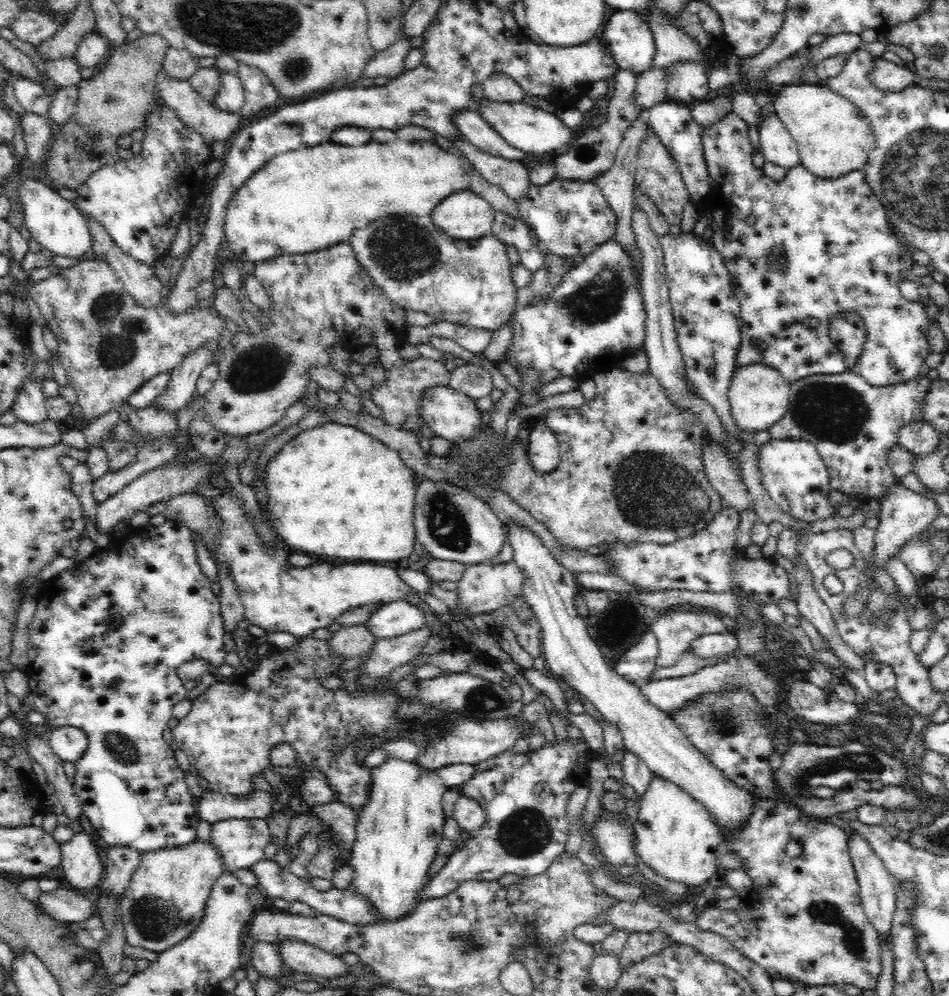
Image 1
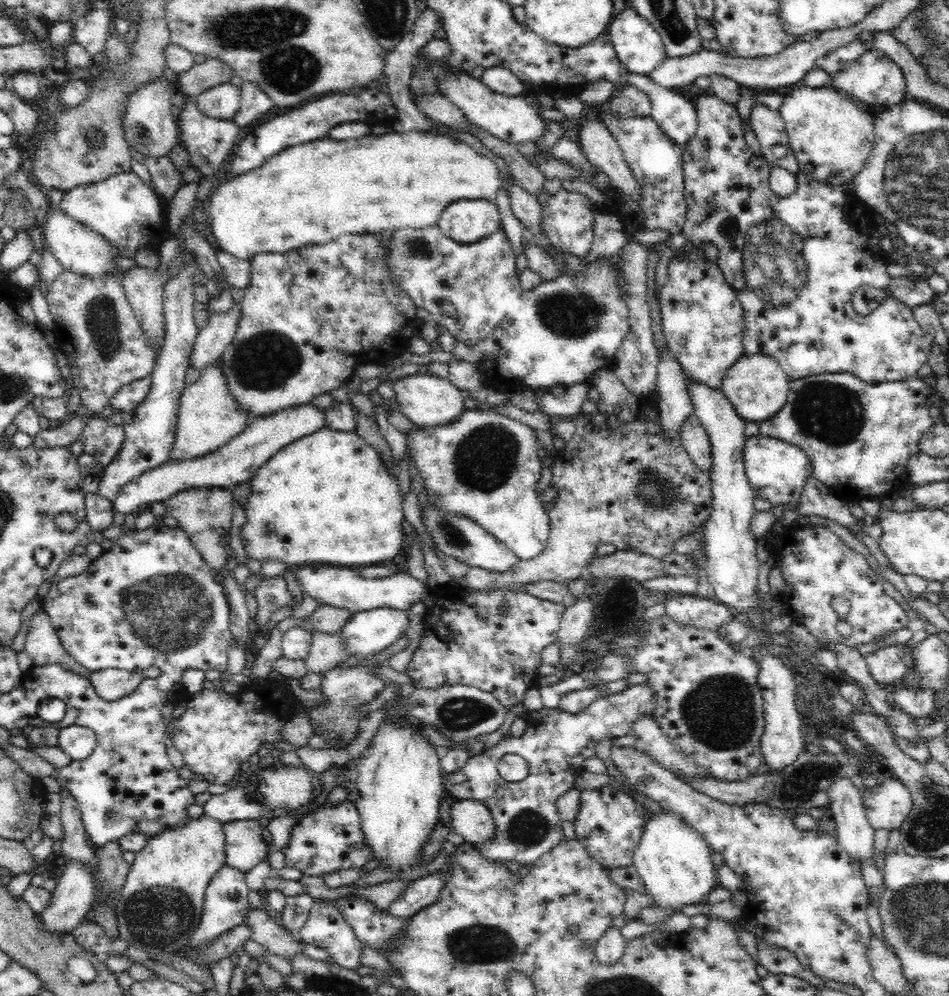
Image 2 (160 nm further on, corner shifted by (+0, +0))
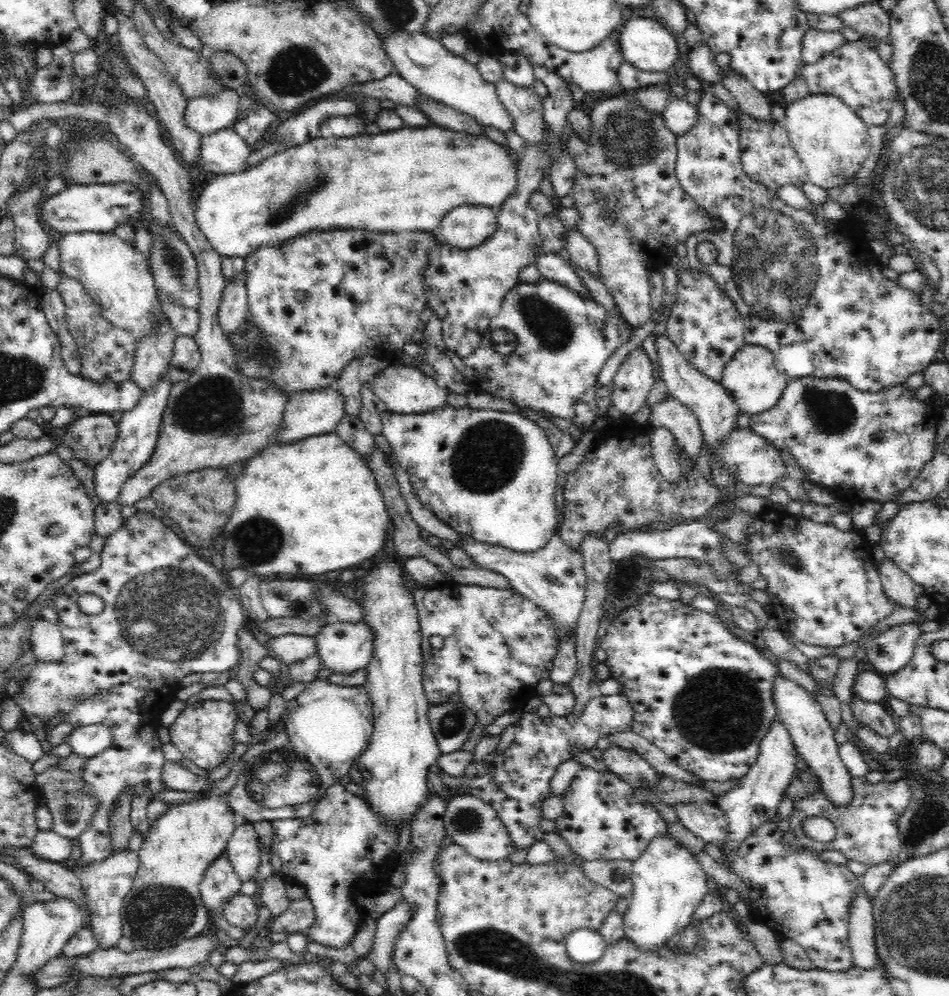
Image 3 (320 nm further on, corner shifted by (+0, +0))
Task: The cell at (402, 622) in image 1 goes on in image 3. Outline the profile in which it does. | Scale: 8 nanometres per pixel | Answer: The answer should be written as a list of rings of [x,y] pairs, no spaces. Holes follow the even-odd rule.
[[[362,620],[356,624],[328,622],[314,638],[316,639],[316,653],[320,655],[320,663],[322,663],[320,669],[330,670],[330,674],[349,675],[357,670],[365,669],[375,648],[375,635],[370,625]]]

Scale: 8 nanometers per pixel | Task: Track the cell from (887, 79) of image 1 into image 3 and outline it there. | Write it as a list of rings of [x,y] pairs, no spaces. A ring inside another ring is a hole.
[[[874,39],[847,41],[814,64],[806,64],[801,60],[794,78],[804,79],[810,96],[828,95],[840,98],[868,128],[882,126],[889,118],[897,94],[895,77],[888,64],[880,58],[876,46]]]

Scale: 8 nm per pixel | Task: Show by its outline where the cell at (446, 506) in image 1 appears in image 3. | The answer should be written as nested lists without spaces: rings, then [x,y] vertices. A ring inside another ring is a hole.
[[[555,532],[546,546],[534,552],[516,552],[481,543],[468,535],[464,535],[464,537],[461,547],[469,554],[474,566],[499,572],[508,580],[511,589],[539,605],[551,617],[556,625],[558,644],[564,637],[571,637],[575,634],[587,589],[584,557],[580,550],[564,543],[559,532]]]

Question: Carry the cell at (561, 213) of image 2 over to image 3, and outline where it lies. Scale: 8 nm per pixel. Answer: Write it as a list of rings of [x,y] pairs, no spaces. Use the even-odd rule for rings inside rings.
[[[578,229],[566,232],[566,244],[569,262],[578,269],[586,270],[598,279],[599,258],[594,246],[580,235]]]

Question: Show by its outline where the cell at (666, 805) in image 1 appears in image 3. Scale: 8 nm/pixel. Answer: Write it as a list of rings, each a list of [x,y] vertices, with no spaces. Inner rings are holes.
[[[655,836],[648,849],[633,862],[633,880],[627,910],[622,913],[624,937],[642,951],[657,951],[677,933],[685,930],[693,920],[697,906],[709,893],[706,874],[696,864],[692,854],[680,848],[668,836]]]

